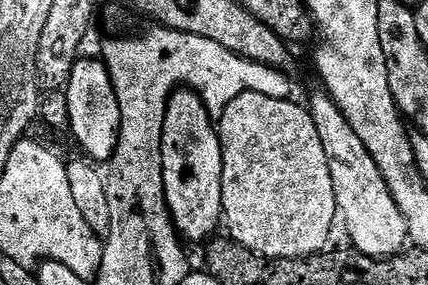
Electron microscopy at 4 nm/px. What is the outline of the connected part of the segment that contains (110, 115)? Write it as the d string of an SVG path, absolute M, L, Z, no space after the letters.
M80 57L70 73L65 93L69 100L70 133L73 132L74 138L85 150L86 157L99 164L108 163L120 138L121 108L106 63L99 58Z

